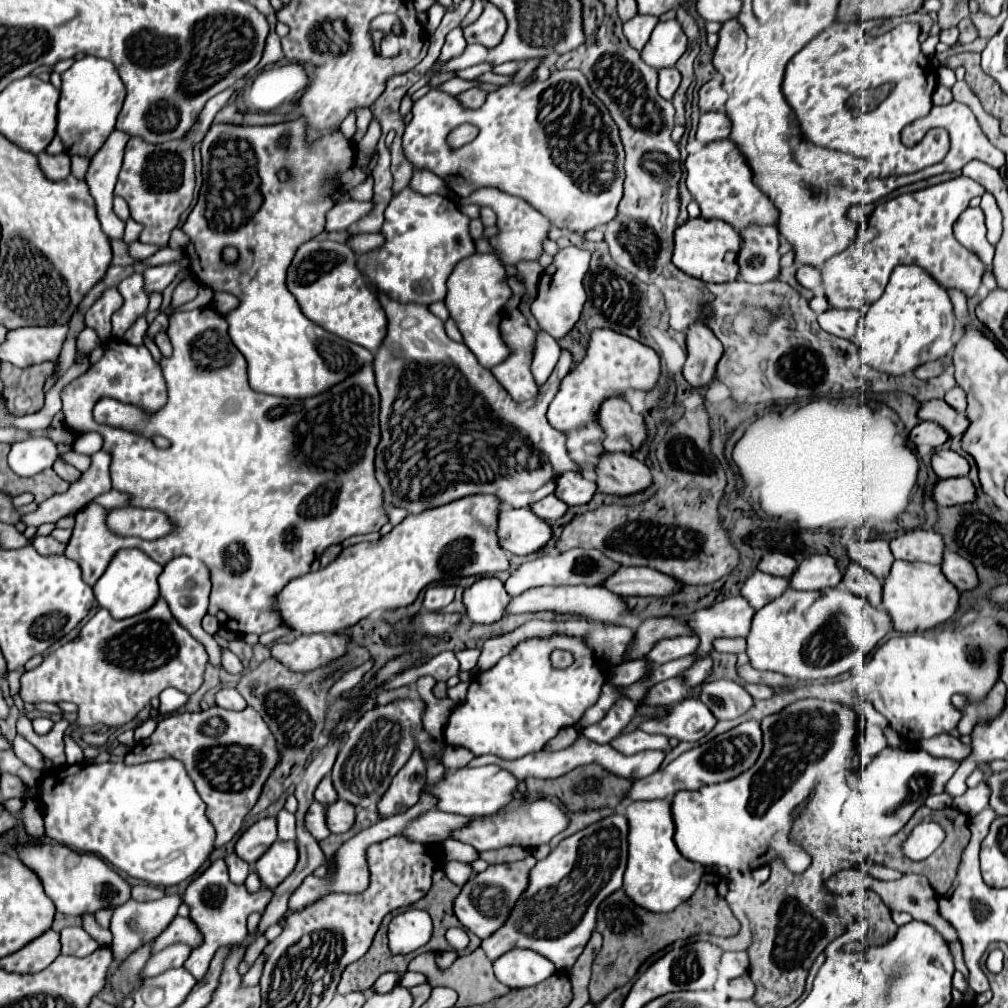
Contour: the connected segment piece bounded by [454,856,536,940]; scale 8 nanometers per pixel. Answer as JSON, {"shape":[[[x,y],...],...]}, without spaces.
{"shape":[[[528,856],[528,858],[524,858],[520,862],[512,862],[512,864],[488,866],[488,870],[476,874],[470,882],[466,882],[460,896],[454,902],[454,912],[456,912],[458,920],[462,922],[462,926],[466,930],[470,930],[472,934],[476,934],[480,940],[492,936],[500,926],[504,926],[510,916],[510,910],[516,906],[518,898],[528,888],[530,870],[534,868],[534,864],[536,864],[536,858]]]}

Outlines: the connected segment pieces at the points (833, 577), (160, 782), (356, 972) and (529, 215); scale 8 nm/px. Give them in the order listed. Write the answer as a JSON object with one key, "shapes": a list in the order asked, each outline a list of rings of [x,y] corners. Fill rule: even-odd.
{"shapes":[[[[820,556],[806,558],[794,572],[794,578],[790,578],[790,584],[794,590],[824,590],[824,588],[836,588],[842,582],[842,572],[838,570],[838,564],[832,556]]],[[[156,760],[138,766],[128,766],[124,762],[76,764],[54,768],[48,774],[50,780],[42,778],[38,790],[44,802],[46,836],[58,844],[98,854],[128,876],[154,886],[180,884],[194,876],[214,852],[216,834],[206,816],[206,804],[198,796],[196,786],[190,782],[180,760]],[[46,782],[52,782],[52,788],[46,788]]],[[[398,908],[394,912],[390,912],[382,924],[380,924],[380,930],[376,932],[374,936],[374,942],[370,946],[370,950],[354,964],[350,964],[344,974],[342,974],[342,982],[338,984],[338,992],[352,992],[352,990],[358,990],[358,992],[364,992],[366,988],[372,986],[372,982],[376,982],[376,978],[384,972],[406,972],[408,968],[408,962],[414,958],[414,954],[406,954],[406,956],[396,956],[390,952],[388,948],[388,938],[386,938],[386,932],[388,932],[388,924],[390,920],[404,912],[404,908]]],[[[478,188],[470,196],[460,198],[460,204],[490,206],[496,212],[500,234],[496,236],[496,242],[490,242],[490,244],[496,248],[496,252],[504,264],[516,264],[520,260],[538,260],[538,256],[542,254],[542,240],[546,238],[550,222],[522,198],[506,194],[498,188]]]]}

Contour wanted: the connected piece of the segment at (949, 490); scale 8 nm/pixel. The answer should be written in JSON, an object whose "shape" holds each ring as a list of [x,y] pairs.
{"shape":[[[948,478],[934,486],[934,500],[938,506],[956,506],[976,500],[976,488],[970,478]]]}

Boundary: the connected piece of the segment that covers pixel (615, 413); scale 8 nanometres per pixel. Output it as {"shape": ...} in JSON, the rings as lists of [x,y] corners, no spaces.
{"shape":[[[608,398],[598,412],[598,424],[606,432],[602,446],[606,452],[638,452],[648,436],[646,422],[640,414],[632,412],[624,398]]]}

